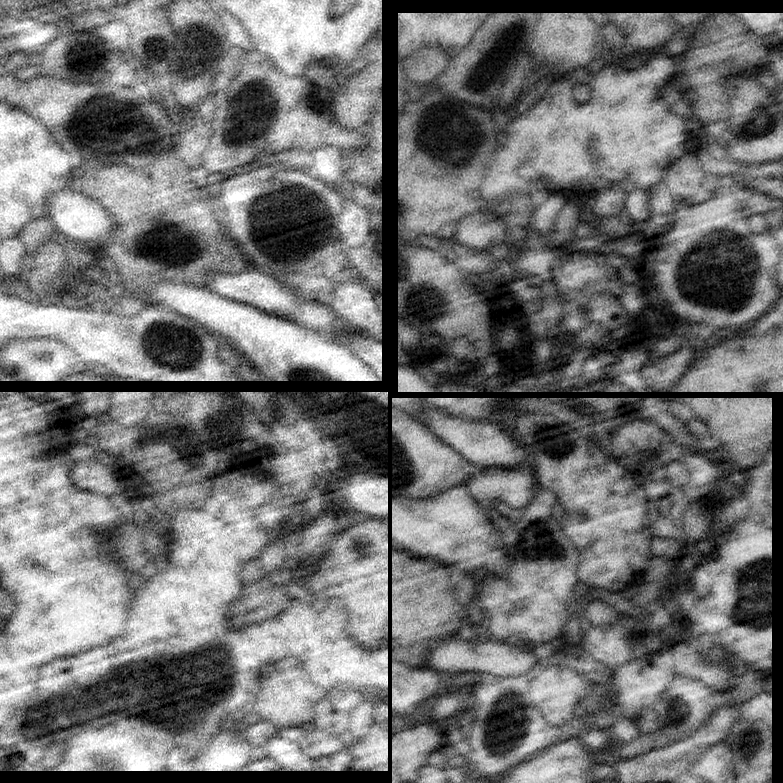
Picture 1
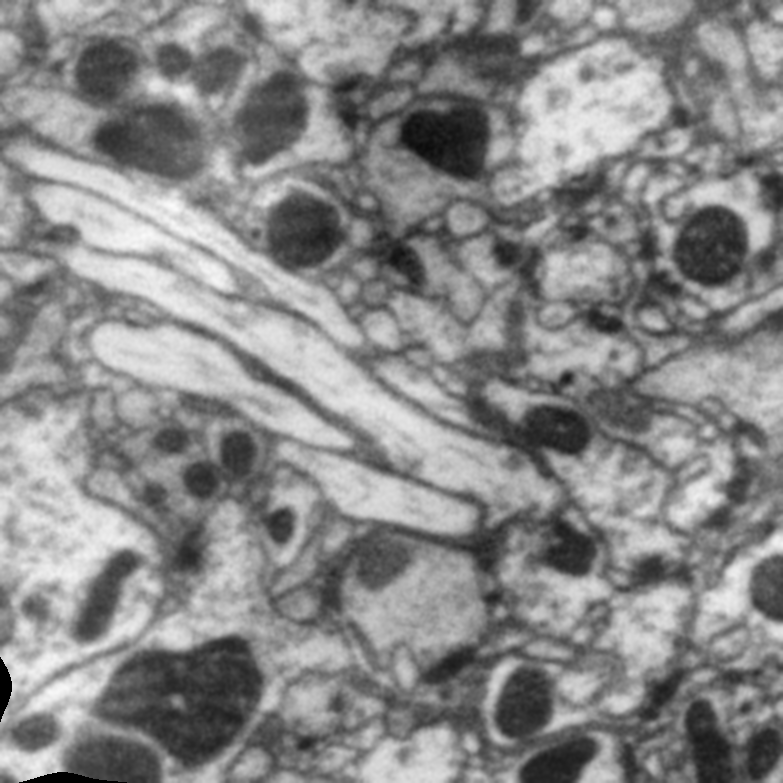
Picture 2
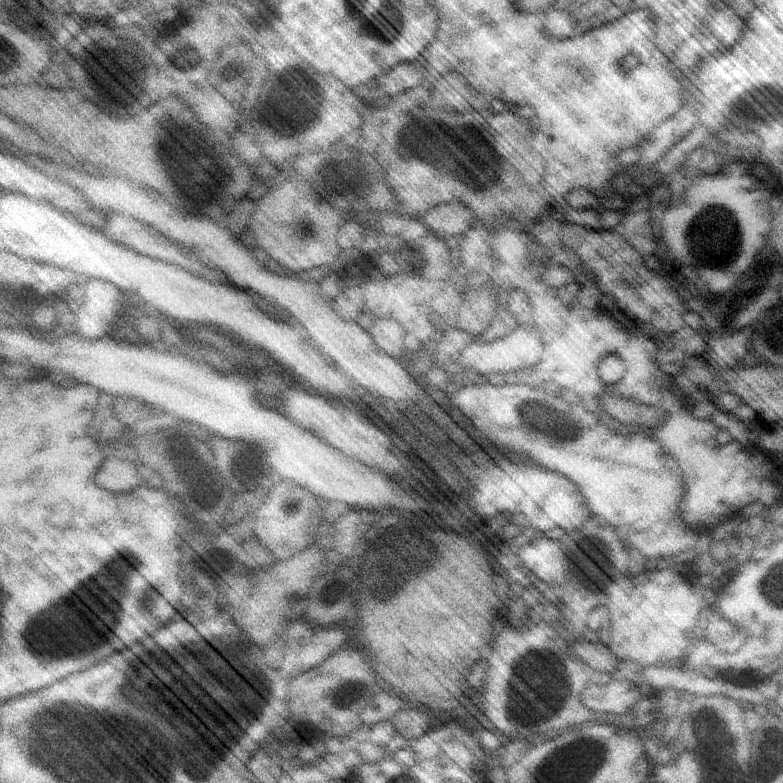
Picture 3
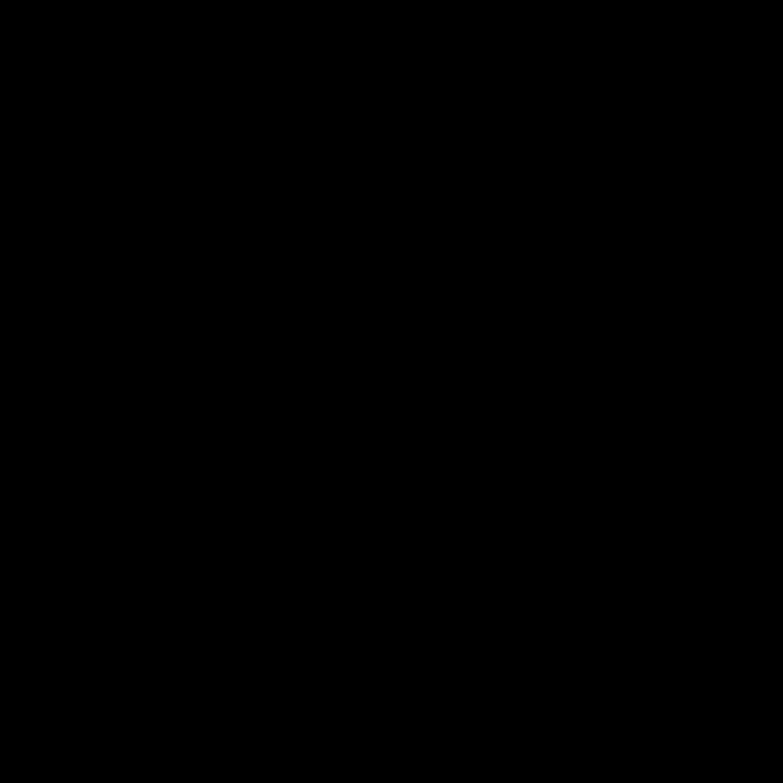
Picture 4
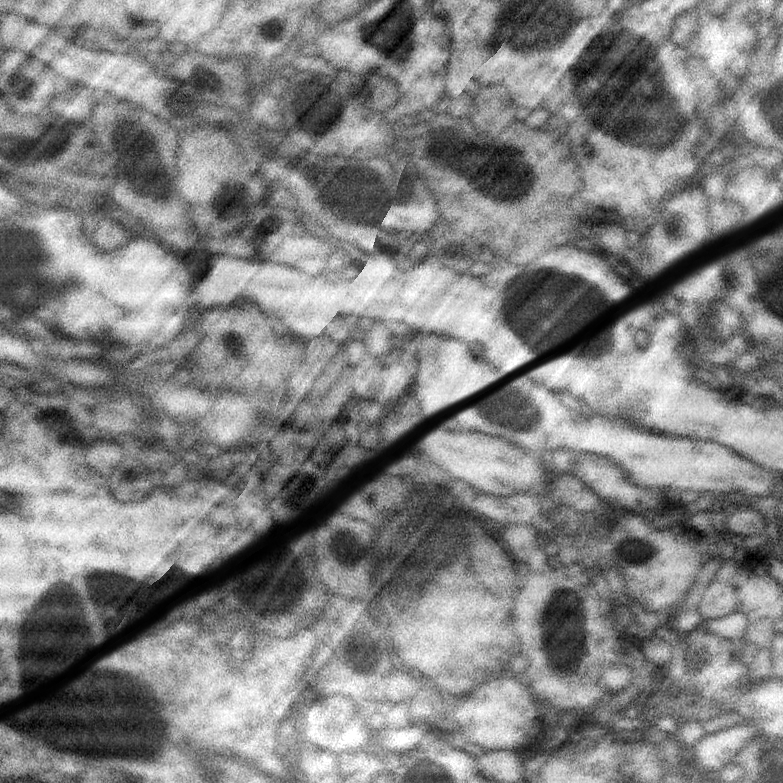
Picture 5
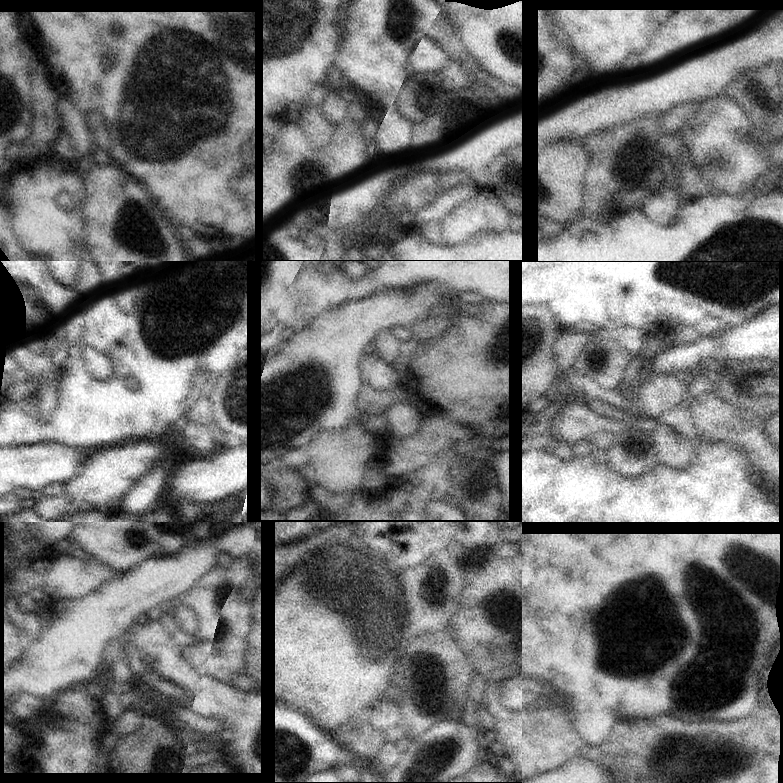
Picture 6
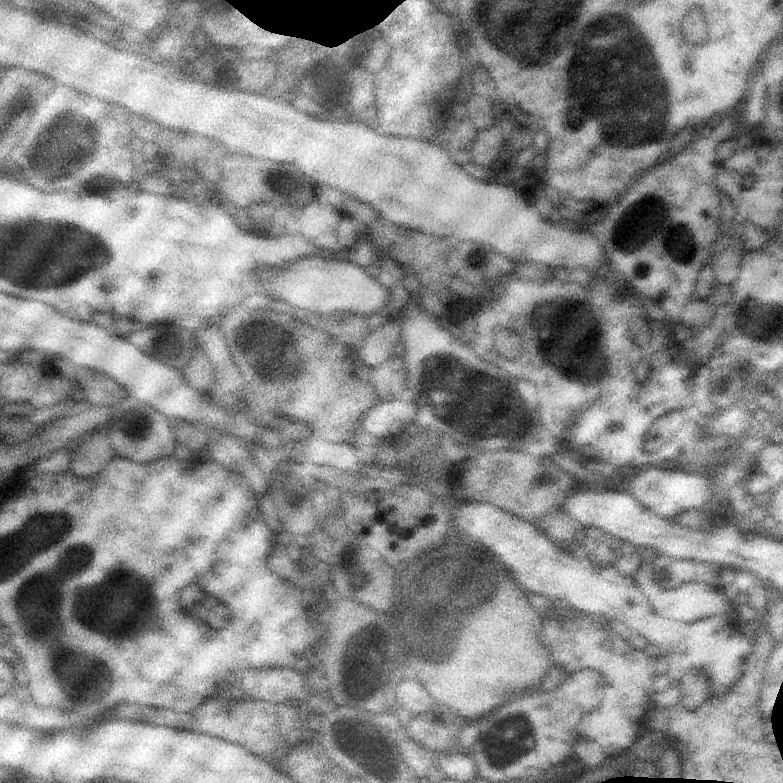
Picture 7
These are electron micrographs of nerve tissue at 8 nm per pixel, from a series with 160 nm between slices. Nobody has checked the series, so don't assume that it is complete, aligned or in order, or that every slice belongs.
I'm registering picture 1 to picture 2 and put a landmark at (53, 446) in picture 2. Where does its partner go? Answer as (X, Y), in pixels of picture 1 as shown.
(49, 434)

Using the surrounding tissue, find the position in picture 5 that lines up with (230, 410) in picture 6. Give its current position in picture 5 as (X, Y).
(536, 417)

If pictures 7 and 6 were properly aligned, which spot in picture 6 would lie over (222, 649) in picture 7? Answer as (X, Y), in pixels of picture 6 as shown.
(549, 673)

